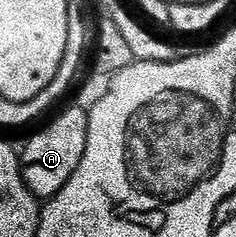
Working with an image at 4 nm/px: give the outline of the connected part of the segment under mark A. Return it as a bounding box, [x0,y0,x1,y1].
[22,109,88,199]

